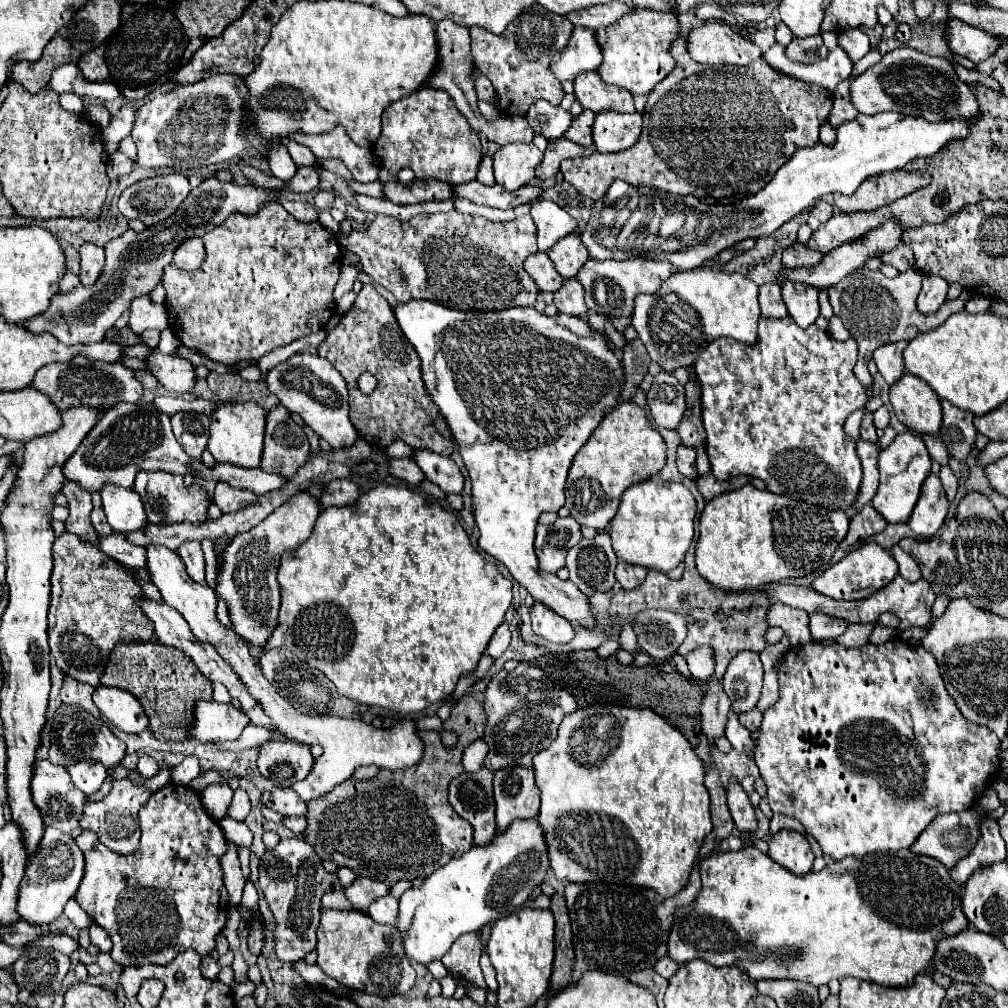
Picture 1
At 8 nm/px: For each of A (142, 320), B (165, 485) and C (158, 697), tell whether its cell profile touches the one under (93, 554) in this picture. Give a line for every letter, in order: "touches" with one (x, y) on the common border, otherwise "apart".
A: apart
B: apart
C: touches (115, 647)

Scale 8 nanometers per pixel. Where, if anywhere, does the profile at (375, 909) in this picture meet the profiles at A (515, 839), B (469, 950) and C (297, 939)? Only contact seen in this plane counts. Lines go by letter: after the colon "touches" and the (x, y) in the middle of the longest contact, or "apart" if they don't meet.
A: touches (398, 912)
B: apart
C: apart

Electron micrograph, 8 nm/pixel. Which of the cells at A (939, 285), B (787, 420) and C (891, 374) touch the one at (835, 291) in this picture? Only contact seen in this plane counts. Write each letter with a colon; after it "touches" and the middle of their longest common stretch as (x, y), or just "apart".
A: touches (916, 301)
B: touches (855, 364)
C: touches (886, 344)

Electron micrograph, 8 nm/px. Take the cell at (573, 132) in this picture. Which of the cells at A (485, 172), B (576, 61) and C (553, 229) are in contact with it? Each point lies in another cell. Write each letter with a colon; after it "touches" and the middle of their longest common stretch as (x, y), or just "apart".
A: apart
B: apart
C: apart

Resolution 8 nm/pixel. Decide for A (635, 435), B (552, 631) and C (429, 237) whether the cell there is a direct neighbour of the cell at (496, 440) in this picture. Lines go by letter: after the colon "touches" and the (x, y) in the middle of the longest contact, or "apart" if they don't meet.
A: touches (583, 447)
B: touches (556, 612)
C: touches (461, 309)

